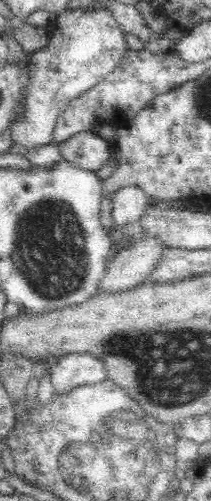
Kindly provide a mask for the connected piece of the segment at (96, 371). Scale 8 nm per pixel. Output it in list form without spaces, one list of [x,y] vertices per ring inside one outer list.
[[[90,352],[68,353],[51,364],[54,391],[65,392],[82,384],[97,384],[108,379],[108,366]]]

